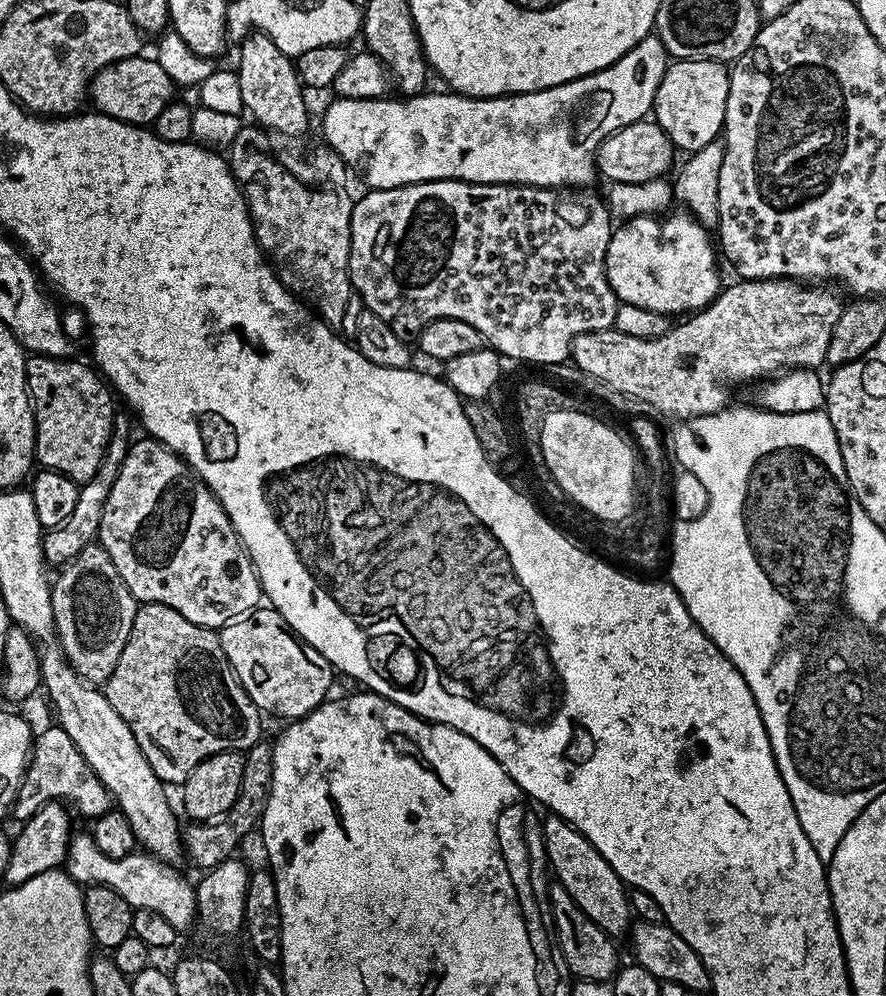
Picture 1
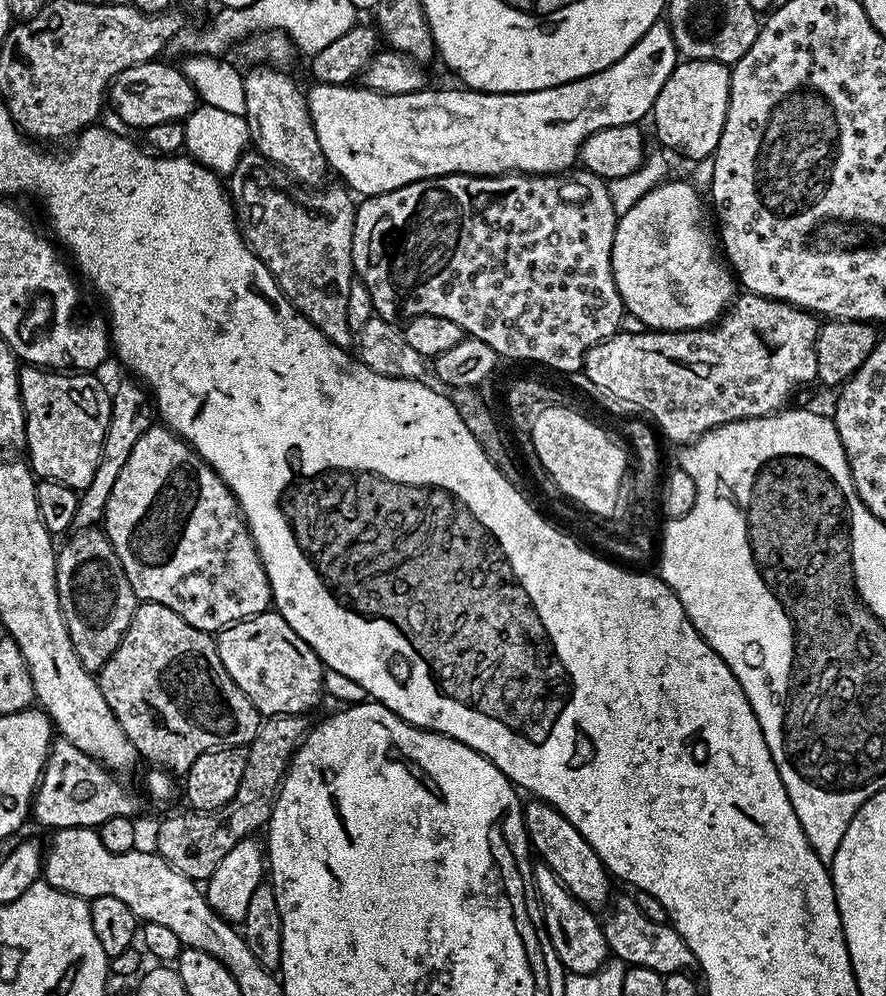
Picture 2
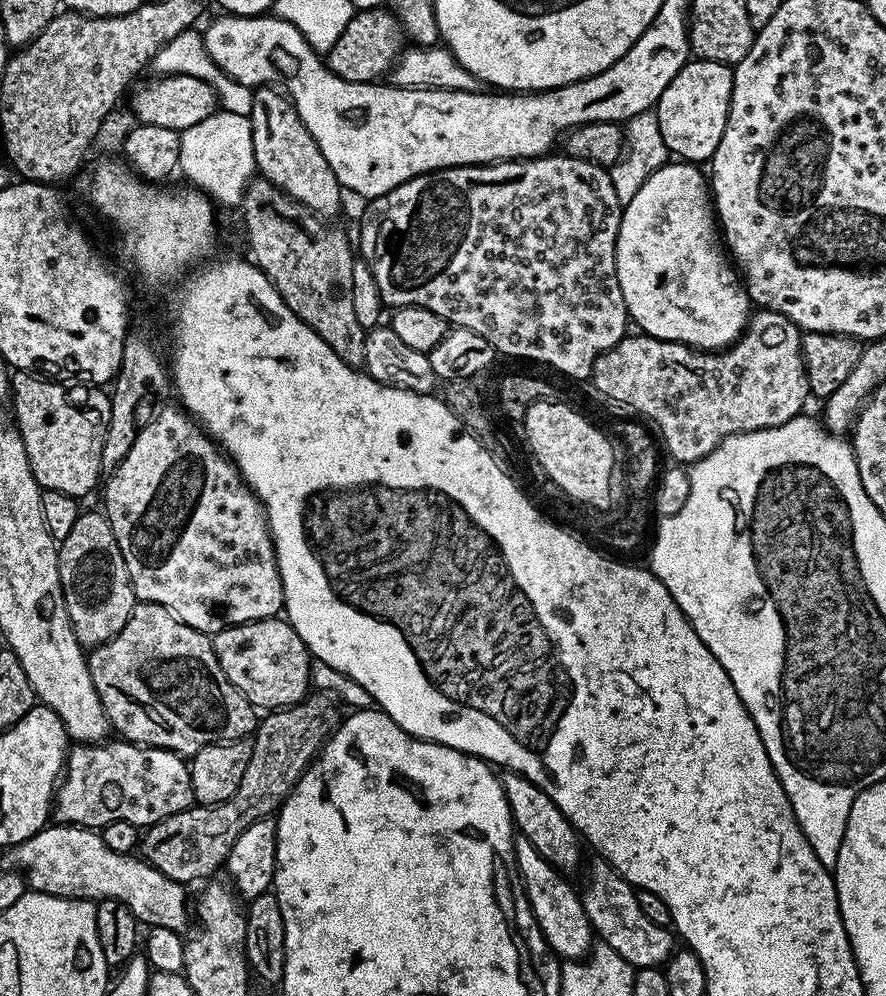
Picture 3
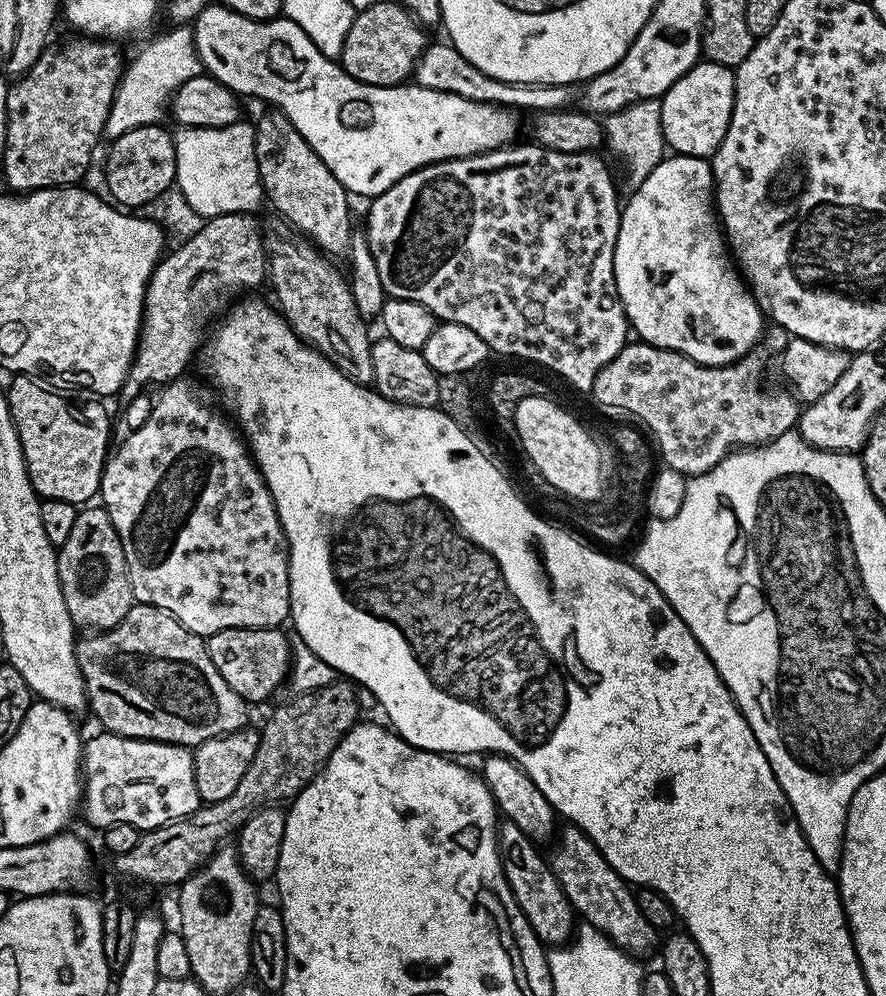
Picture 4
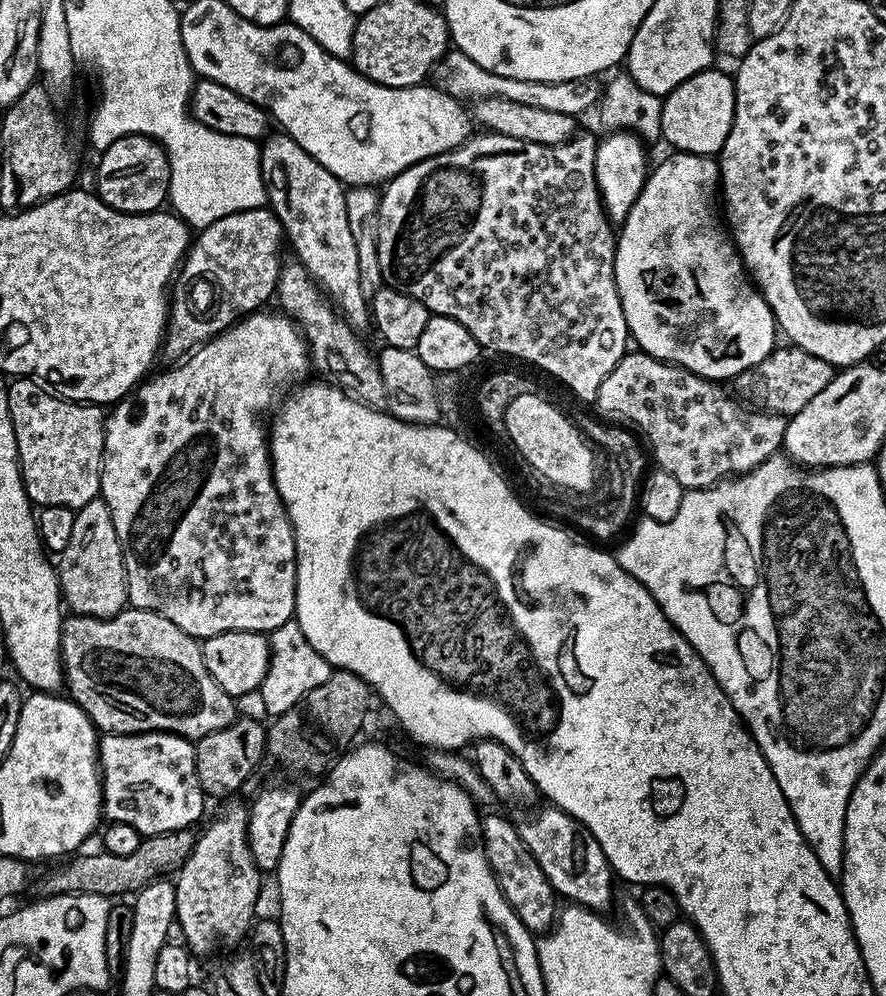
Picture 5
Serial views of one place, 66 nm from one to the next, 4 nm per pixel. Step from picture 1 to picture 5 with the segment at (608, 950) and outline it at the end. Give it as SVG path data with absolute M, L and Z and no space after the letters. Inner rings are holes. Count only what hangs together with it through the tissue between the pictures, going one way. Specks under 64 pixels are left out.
M485 815L482 820L482 839L488 864L492 867L492 873L499 881L508 904L529 930L535 929L536 911L547 902L548 896L550 897L546 874L542 874L534 854L530 854L528 847L520 841L520 835L517 834L515 823L511 819L508 821L504 816Z

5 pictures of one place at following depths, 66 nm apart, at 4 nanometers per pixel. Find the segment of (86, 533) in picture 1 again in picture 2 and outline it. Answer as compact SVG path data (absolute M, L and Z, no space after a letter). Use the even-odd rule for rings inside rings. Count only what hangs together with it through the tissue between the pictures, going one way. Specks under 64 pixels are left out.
M127 379L117 386L116 392L114 388L111 393L110 422L106 426L106 438L102 442L98 470L94 470L94 478L90 478L90 486L86 486L79 493L78 510L74 510L77 529L94 528L103 521L106 502L110 502L110 490L114 490L114 482L118 482L118 474L122 474L122 466L126 466L138 438L142 438L142 434L146 434L146 430L153 427L154 412L150 407L150 393L147 387L135 379Z

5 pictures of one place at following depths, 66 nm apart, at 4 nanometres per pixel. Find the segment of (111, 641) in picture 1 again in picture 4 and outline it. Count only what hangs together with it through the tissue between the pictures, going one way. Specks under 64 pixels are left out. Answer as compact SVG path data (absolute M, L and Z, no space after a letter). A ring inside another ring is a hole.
M84 506L77 511L74 526L70 529L64 545L57 551L56 565L62 586L62 598L66 602L66 610L70 610L70 618L77 629L88 628L84 630L106 632L109 628L117 628L122 618L126 618L134 603L126 554L122 550L118 530L114 530L114 522L110 522L110 514L103 506Z

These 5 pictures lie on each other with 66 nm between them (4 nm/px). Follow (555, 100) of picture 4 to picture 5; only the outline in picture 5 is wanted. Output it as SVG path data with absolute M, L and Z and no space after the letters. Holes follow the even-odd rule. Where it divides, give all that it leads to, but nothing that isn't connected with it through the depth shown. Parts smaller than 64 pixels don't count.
M459 50L448 51L436 64L434 84L447 96L453 96L461 102L475 102L482 98L507 98L510 102L518 102L522 106L534 106L577 118L583 117L583 112L588 112L591 108L592 112L599 105L602 95L601 81L595 76L570 78L566 82L530 82L522 78L506 78L478 66L474 58Z

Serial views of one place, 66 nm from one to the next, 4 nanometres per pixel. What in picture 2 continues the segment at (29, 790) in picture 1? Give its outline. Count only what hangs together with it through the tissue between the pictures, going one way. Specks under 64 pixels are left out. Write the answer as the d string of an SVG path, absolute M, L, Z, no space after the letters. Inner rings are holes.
M63 738L53 739L44 763L44 772L36 786L30 809L31 819L37 820L47 830L61 828L99 829L106 818L135 817L136 796L103 764L90 754L78 750L74 742Z

